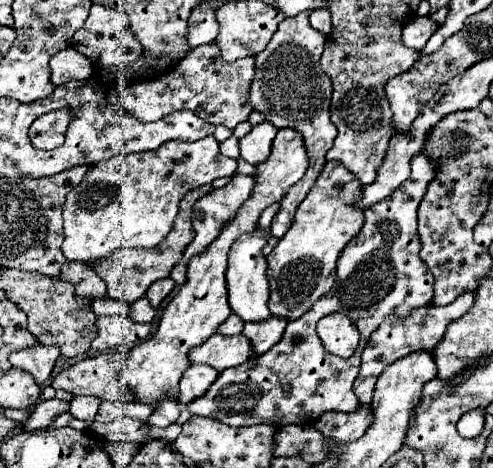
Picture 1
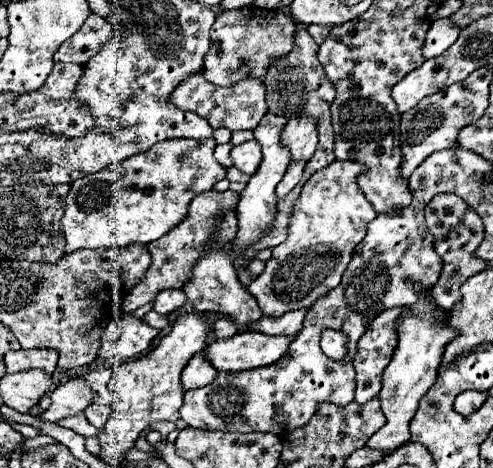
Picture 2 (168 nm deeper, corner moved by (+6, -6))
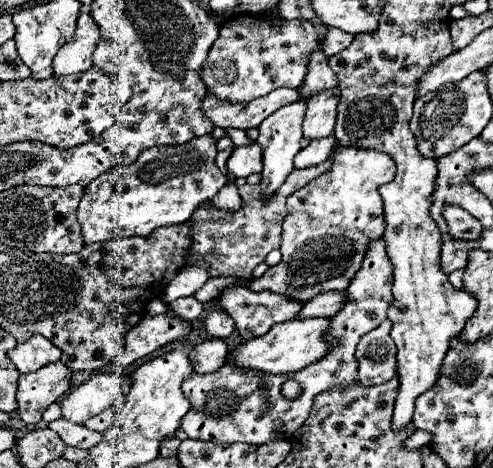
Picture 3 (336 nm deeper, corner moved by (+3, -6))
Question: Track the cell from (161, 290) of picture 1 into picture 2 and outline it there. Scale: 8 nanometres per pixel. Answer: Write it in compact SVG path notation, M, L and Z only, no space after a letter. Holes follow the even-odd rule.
M161 290L153 304L155 304L155 310L159 314L169 316L171 312L179 310L181 306L185 306L185 302L187 302L187 296L181 290Z

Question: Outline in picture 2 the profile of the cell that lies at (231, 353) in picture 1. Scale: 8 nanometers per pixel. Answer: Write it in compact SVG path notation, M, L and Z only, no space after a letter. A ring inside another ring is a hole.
M239 332L207 346L207 358L219 372L241 372L271 366L287 354L293 336L269 336L263 332Z

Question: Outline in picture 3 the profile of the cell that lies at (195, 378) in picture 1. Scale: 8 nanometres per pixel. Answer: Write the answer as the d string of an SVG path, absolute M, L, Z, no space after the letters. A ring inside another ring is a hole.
M206 340L202 344L196 344L190 352L190 360L196 374L212 374L220 366L224 366L228 354L228 346L224 340Z

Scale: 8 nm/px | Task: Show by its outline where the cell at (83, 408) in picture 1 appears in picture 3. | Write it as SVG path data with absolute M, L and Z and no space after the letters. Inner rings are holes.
M58 418L58 420L50 422L48 428L52 428L54 432L58 432L66 444L78 446L78 448L92 448L92 446L96 446L102 440L100 432L92 432L86 426L68 422L64 418Z

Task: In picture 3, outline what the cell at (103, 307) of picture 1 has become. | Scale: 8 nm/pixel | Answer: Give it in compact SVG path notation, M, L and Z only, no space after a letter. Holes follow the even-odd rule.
M190 266L190 268L178 272L174 276L174 280L166 286L166 290L162 294L162 302L170 304L172 300L176 300L180 296L192 296L196 290L200 290L204 286L206 280L208 280L208 274L206 274L204 266Z

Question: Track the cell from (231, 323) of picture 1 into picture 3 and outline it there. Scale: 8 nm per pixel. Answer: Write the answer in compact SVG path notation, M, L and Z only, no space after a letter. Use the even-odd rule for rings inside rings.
M216 310L206 318L206 332L212 338L228 338L234 332L234 320L226 312Z

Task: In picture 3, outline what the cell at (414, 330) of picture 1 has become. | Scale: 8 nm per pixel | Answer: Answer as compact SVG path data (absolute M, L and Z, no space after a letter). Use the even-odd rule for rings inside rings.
M386 318L358 342L358 380L366 388L384 384L396 376L396 346L390 338L390 326L392 322Z

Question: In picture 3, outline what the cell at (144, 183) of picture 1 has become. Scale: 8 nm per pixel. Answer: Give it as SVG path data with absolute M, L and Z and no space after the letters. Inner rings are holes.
M208 134L192 138L184 146L156 146L144 150L132 166L110 168L100 174L84 188L76 212L84 244L124 236L148 236L160 226L184 224L202 202L214 198L228 182L214 162L216 154L216 140Z

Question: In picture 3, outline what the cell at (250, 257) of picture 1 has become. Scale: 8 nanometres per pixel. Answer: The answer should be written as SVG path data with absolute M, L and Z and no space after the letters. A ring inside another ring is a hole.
M298 100L292 102L284 108L280 108L278 112L274 112L272 116L268 116L262 124L260 124L260 136L258 136L258 144L264 150L264 170L262 170L262 180L260 180L260 188L262 188L262 198L268 200L272 198L272 194L284 184L284 180L288 178L288 174L294 170L294 156L300 152L300 140L302 140L302 118L306 112L306 100Z

